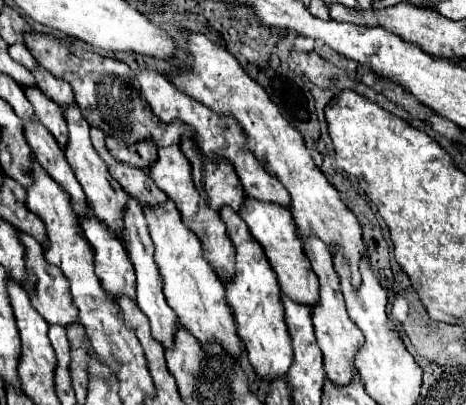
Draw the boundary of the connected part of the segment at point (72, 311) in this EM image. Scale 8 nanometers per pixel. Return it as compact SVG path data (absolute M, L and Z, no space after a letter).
M19 233L19 239L21 239L21 243L25 245L27 271L37 277L35 289L33 289L33 293L31 293L31 297L29 297L29 299L31 299L31 305L39 311L41 317L45 317L45 321L47 321L49 325L63 325L63 327L67 327L67 325L75 323L75 321L79 319L79 311L77 311L77 307L75 307L75 303L73 303L73 299L71 299L69 281L65 279L65 275L63 275L55 265L51 265L51 263L45 261L43 249L41 249L41 245L39 245L33 237L29 237L29 235L25 235L25 233Z

